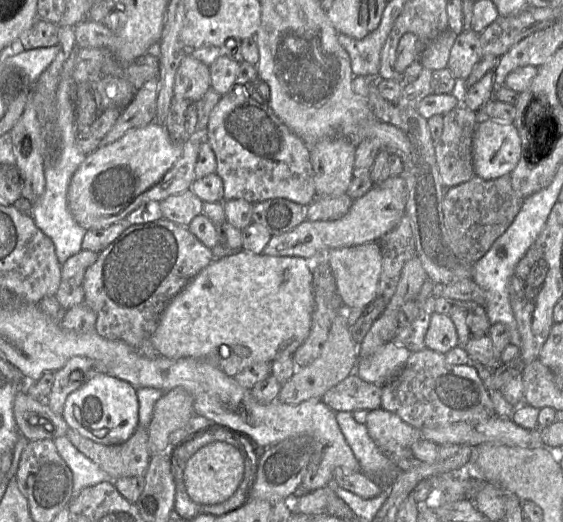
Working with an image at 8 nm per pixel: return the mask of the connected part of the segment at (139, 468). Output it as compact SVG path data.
M140 426L127 441L116 445L96 443L72 429L69 429L66 437L81 453L104 470L113 482L124 477L144 476L148 469L148 430Z

